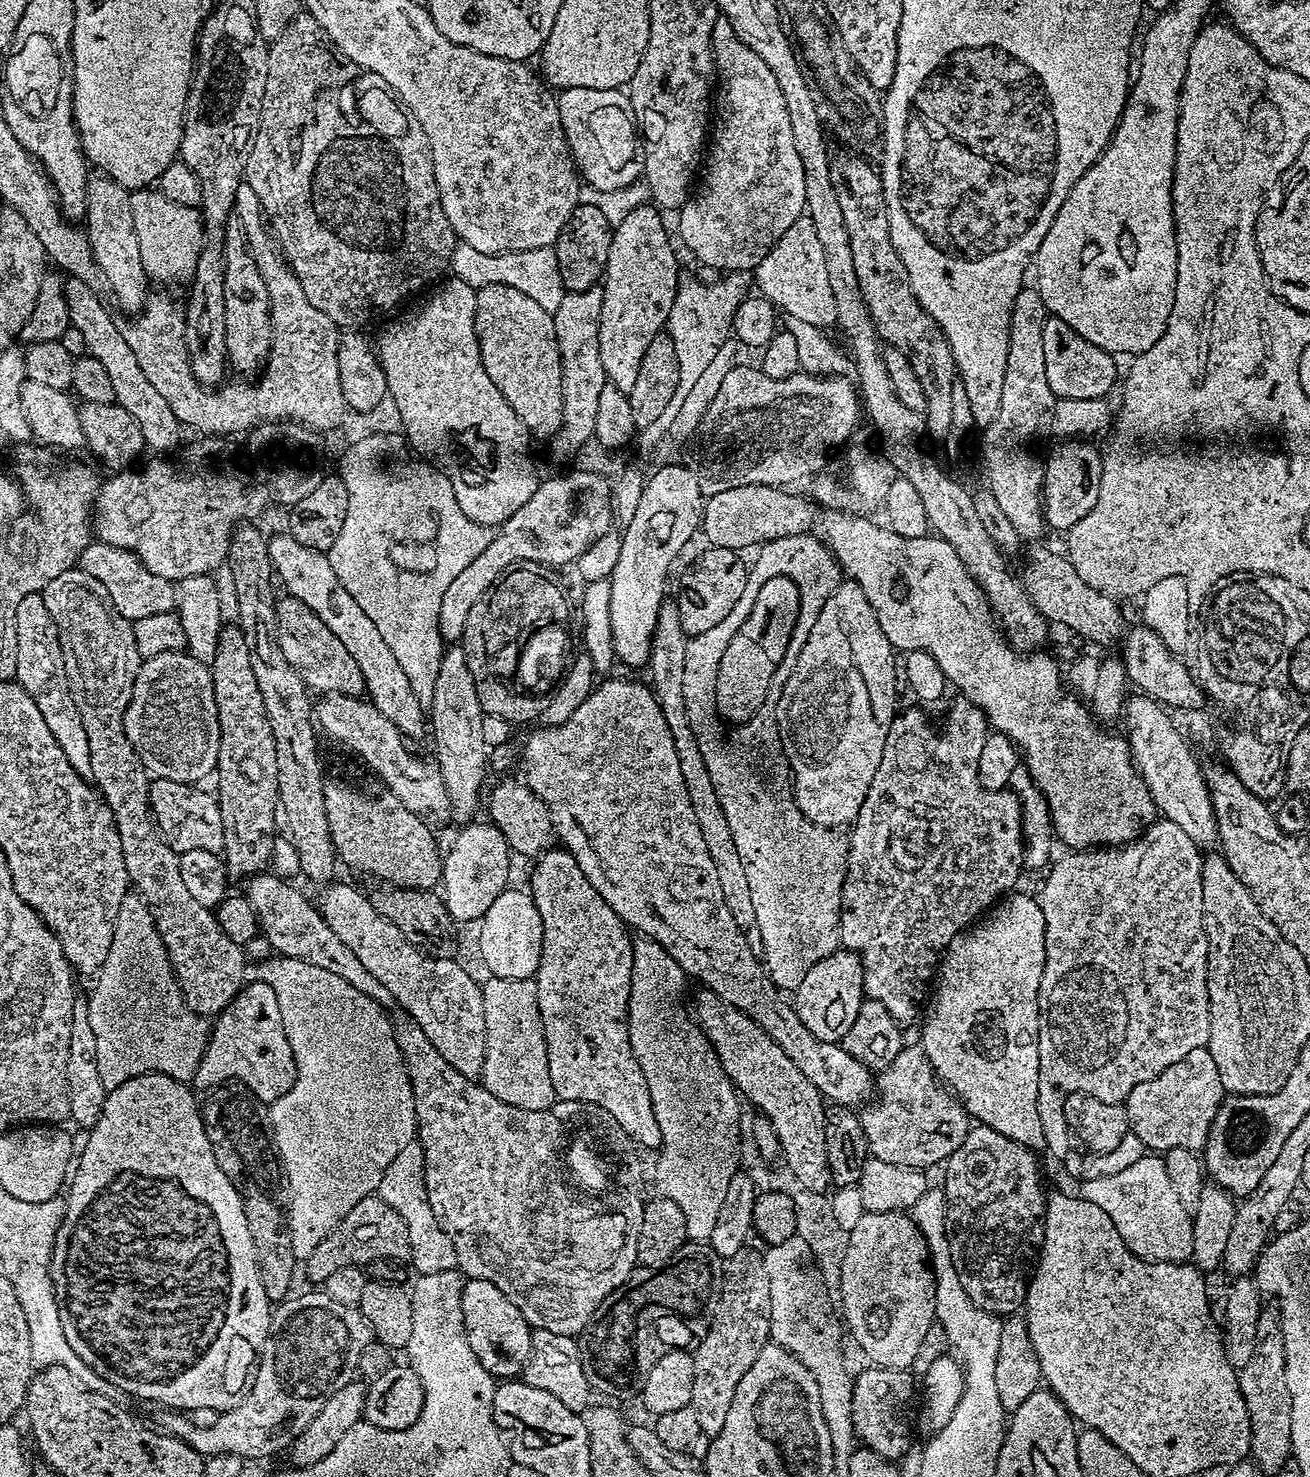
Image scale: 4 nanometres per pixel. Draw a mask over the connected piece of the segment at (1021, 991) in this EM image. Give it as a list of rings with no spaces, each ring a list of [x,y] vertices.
[[[1008,894],[1003,897],[981,919],[973,923],[967,930],[960,932],[948,943],[947,949],[939,965],[938,983],[934,988],[936,1001],[932,1004],[932,1013],[923,1021],[924,1040],[922,1047],[930,1066],[936,1072],[936,1078],[960,1101],[964,1106],[964,1111],[977,1125],[998,1130],[998,1134],[1006,1134],[1011,1140],[1016,1140],[1019,1144],[1031,1150],[1044,1148],[1044,1135],[1042,1134],[1042,1124],[1038,1122],[1038,986],[1042,978],[1042,966],[1046,960],[1046,946],[1044,945],[1044,919],[1040,909],[1039,899],[1032,896],[1016,896]]]

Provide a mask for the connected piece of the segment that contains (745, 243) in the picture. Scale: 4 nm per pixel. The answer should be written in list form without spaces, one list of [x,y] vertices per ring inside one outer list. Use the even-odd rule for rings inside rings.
[[[717,18],[712,27],[712,55],[716,57],[716,71],[719,79],[724,79],[724,88],[728,91],[728,105],[724,108],[720,129],[717,132],[715,129],[711,137],[698,187],[689,195],[683,208],[679,209],[680,236],[684,239],[685,246],[697,256],[697,261],[701,265],[723,270],[725,273],[748,272],[755,269],[756,265],[762,262],[764,255],[778,242],[778,238],[782,238],[782,234],[786,234],[786,230],[790,230],[790,226],[794,226],[794,222],[805,215],[806,174],[802,168],[802,158],[798,156],[798,146],[794,146],[794,129],[790,126],[790,110],[786,106],[786,98],[782,98],[782,86],[778,86],[778,78],[774,78],[774,70],[770,70],[770,66],[766,66],[766,62],[762,62],[762,58],[758,58],[758,54],[754,54],[754,50],[750,50],[746,42],[742,42],[742,38],[738,38],[734,26],[723,18]]]

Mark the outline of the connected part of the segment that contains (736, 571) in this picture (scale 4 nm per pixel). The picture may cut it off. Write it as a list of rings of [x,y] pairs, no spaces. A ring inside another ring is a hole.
[[[709,546],[704,553],[695,557],[693,564],[681,578],[680,593],[674,596],[678,606],[678,618],[682,618],[682,630],[691,638],[710,630],[730,610],[734,610],[734,602],[742,598],[742,590],[746,590],[746,578],[749,565],[740,561],[741,553],[735,548],[713,548]]]

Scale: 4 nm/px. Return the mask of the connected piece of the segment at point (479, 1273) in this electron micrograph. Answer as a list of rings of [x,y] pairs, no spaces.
[[[400,1010],[397,1011],[397,1013],[397,1016],[394,1016],[394,1031],[396,1033],[396,1041],[398,1042],[398,1050],[404,1059],[404,1069],[408,1072],[408,1081],[412,1087],[412,1093],[414,1094],[416,1134],[422,1146],[422,1154],[424,1155],[426,1194],[430,1198],[431,1208],[434,1209],[434,1218],[438,1218],[438,1226],[442,1226],[442,1230],[446,1230],[446,1238],[450,1238],[450,1242],[454,1242],[456,1268],[459,1269],[465,1277],[474,1280],[494,1282],[494,1286],[498,1286],[498,1290],[502,1290],[502,1294],[506,1294],[506,1298],[510,1298],[510,1302],[514,1302],[514,1306],[518,1306],[522,1318],[526,1318],[526,1322],[532,1328],[541,1328],[542,1330],[550,1330],[554,1334],[566,1334],[567,1336],[575,1337],[586,1326],[586,1322],[592,1317],[594,1310],[602,1302],[602,1298],[606,1298],[606,1294],[618,1290],[618,1286],[622,1286],[630,1278],[632,1269],[637,1267],[636,1239],[638,1238],[639,1222],[632,1220],[632,1212],[628,1212],[628,1204],[624,1204],[624,1200],[620,1200],[620,1196],[616,1196],[616,1200],[612,1200],[612,1204],[596,1204],[596,1200],[580,1200],[580,1196],[572,1196],[572,1192],[568,1192],[568,1184],[564,1184],[564,1172],[560,1172],[560,1160],[556,1160],[556,1140],[560,1140],[560,1128],[556,1128],[556,1120],[552,1120],[552,1116],[548,1111],[518,1110],[518,1106],[510,1106],[506,1102],[494,1098],[494,1094],[490,1094],[490,1090],[483,1088],[475,1079],[458,1074],[458,1070],[454,1070],[454,1066],[450,1066],[450,1062],[446,1062],[446,1058],[442,1058],[442,1054],[438,1054],[438,1050],[434,1050],[434,1046],[430,1046],[430,1038],[426,1038],[426,1034],[422,1034],[422,1026],[418,1026],[418,1022],[411,1020],[407,1012]]]

